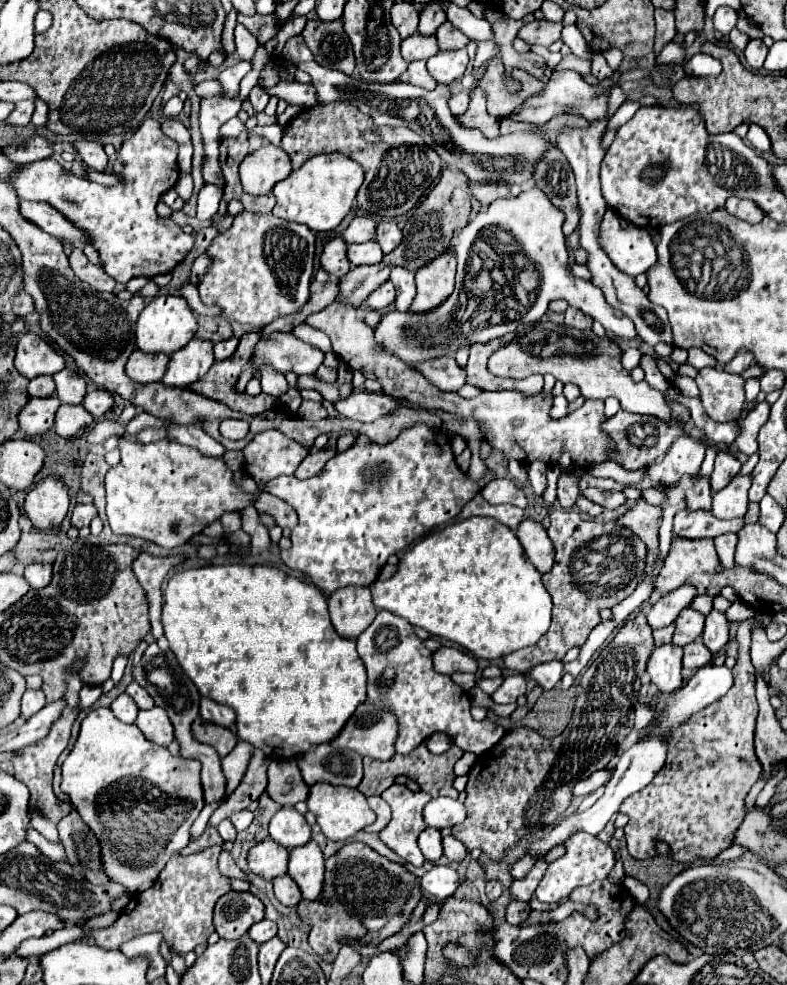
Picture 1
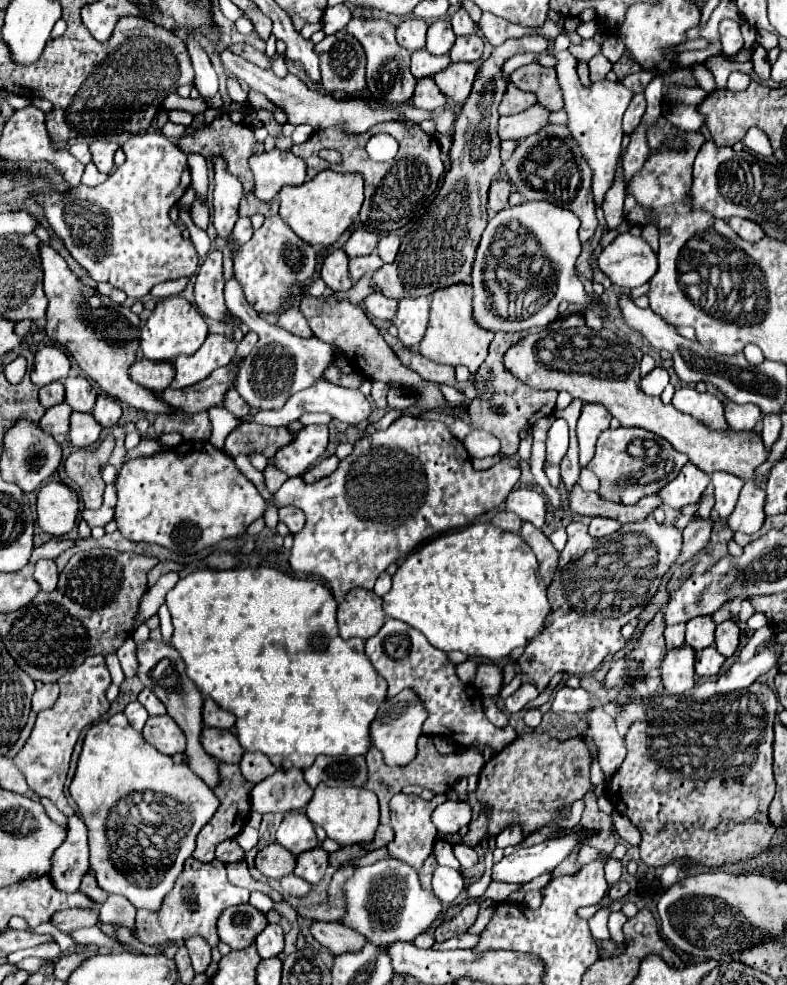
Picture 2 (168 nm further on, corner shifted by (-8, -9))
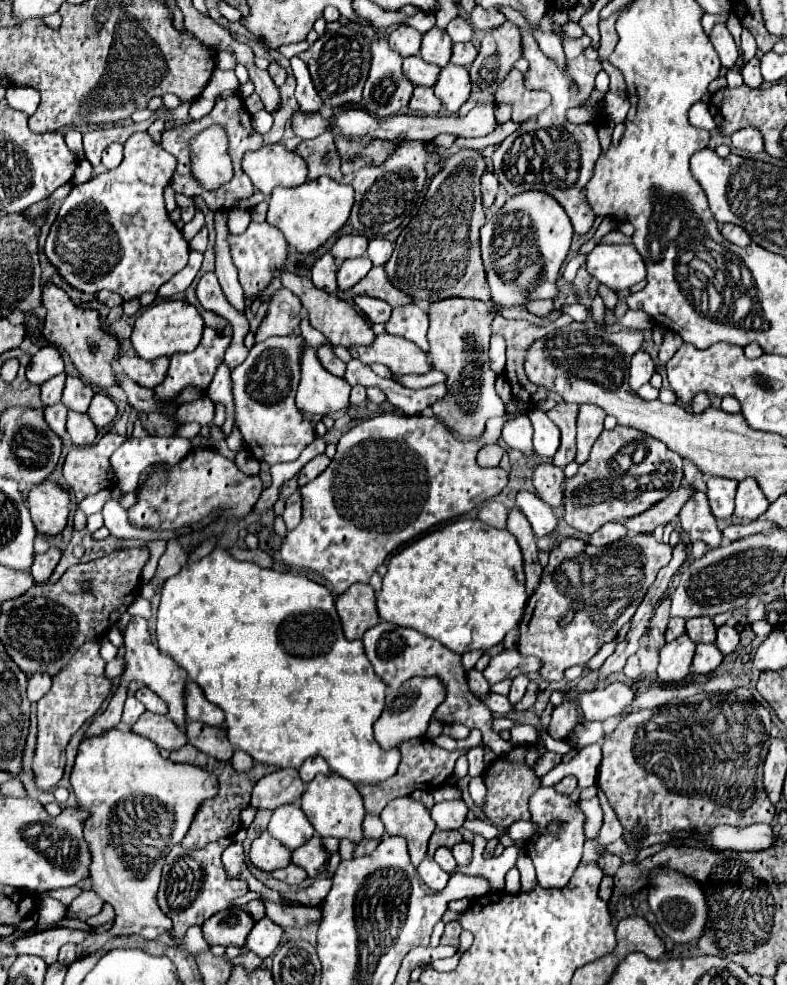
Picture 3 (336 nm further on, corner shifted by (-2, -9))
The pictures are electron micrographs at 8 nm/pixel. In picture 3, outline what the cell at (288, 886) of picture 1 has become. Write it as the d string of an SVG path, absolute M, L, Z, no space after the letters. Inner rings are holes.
M287 865L287 867L283 867L283 869L277 869L277 871L273 871L271 873L275 879L279 879L279 881L285 881L285 883L289 883L289 885L295 885L295 883L301 883L305 877L307 877L307 873L301 869L301 867L297 867L297 865Z

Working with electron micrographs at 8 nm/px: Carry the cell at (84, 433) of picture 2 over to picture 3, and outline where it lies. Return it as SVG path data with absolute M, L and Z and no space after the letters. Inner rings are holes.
M69 411L67 415L67 431L75 445L91 445L97 439L97 427L89 419L87 413Z

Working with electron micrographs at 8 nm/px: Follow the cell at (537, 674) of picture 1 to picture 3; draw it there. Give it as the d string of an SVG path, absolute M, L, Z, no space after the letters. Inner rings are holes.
M609 683L593 691L583 691L579 695L579 707L587 721L605 721L609 717L621 715L635 699L635 691L627 683Z

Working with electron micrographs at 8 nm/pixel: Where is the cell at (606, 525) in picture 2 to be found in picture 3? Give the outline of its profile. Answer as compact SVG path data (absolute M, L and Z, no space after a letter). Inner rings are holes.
M607 523L605 527L597 529L593 535L591 535L591 545L595 547L605 547L605 545L611 545L619 539L623 539L627 535L627 529L621 525L621 523Z

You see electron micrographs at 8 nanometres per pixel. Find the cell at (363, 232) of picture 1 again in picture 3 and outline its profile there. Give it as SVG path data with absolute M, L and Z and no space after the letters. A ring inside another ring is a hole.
M343 235L337 239L337 243L331 249L331 255L337 259L337 263L345 259L355 259L365 255L367 251L367 239L361 235Z

